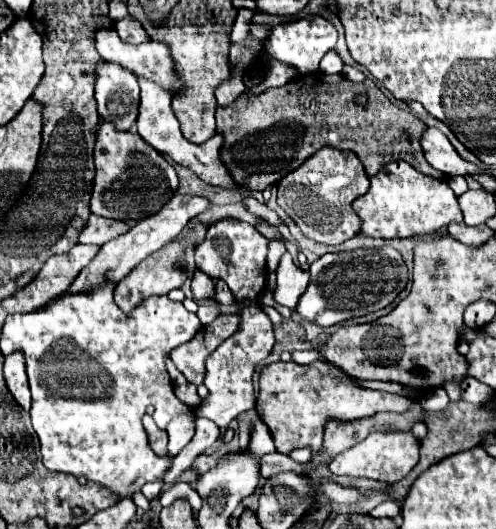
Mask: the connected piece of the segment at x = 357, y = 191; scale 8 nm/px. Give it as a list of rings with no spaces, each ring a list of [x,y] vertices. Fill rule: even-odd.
[[[324,145],[320,153],[314,153],[308,161],[304,161],[300,169],[282,177],[278,183],[278,205],[294,219],[302,235],[316,243],[338,245],[358,233],[360,217],[354,213],[352,201],[364,195],[368,187],[370,179],[366,177],[356,153],[328,149],[328,145]]]

